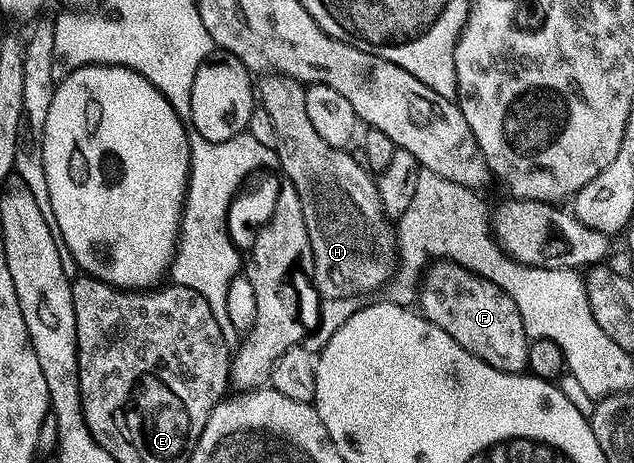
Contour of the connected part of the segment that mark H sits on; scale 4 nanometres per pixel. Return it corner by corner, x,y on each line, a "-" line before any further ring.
267,73
260,78
259,81
259,105
267,111
267,115
271,117
272,126
274,127
274,135
277,140
277,165
279,169
285,172
284,180
295,187
295,191
299,195
299,203
303,203
303,223
307,223
307,239
311,243
311,255
313,256
313,272
311,280
313,288
322,298
327,297
351,297
356,298
357,293
369,293
372,289
380,290
386,284
386,281
394,275
395,266
398,262
397,254
397,234
394,226
391,224
389,217
385,214
385,207
382,204
380,192
377,190
377,182
374,174
356,156
355,158
345,149
336,149
331,147
331,143
326,143
319,131
315,131
315,127
311,123
311,118
307,116
307,101
305,99
306,86
300,81
284,77
278,73

